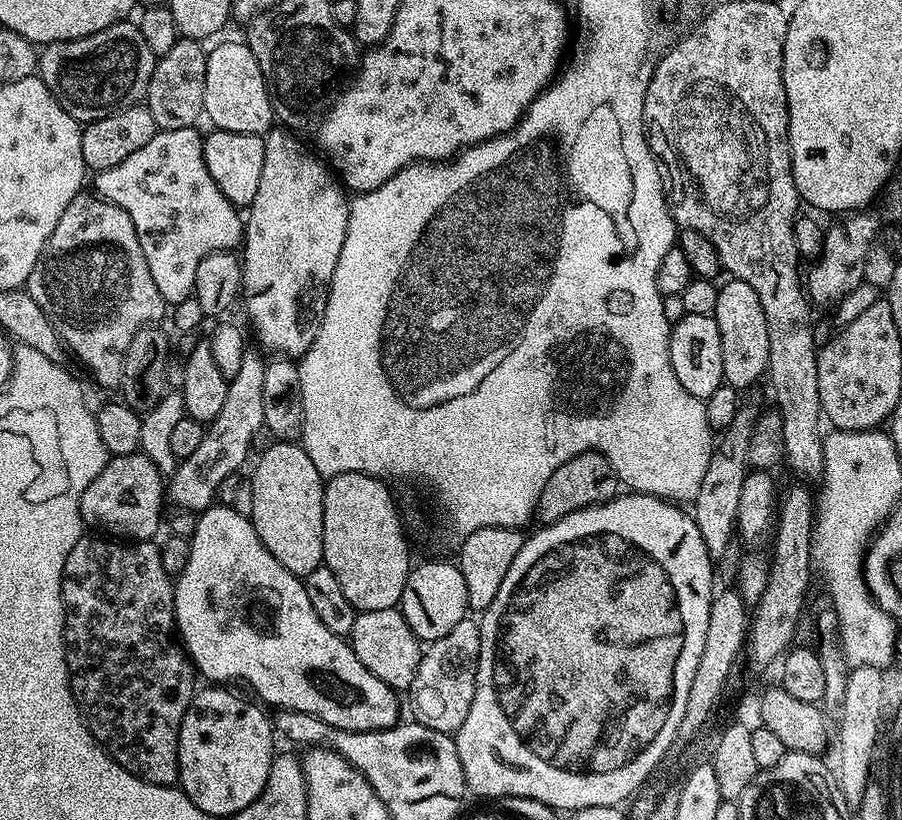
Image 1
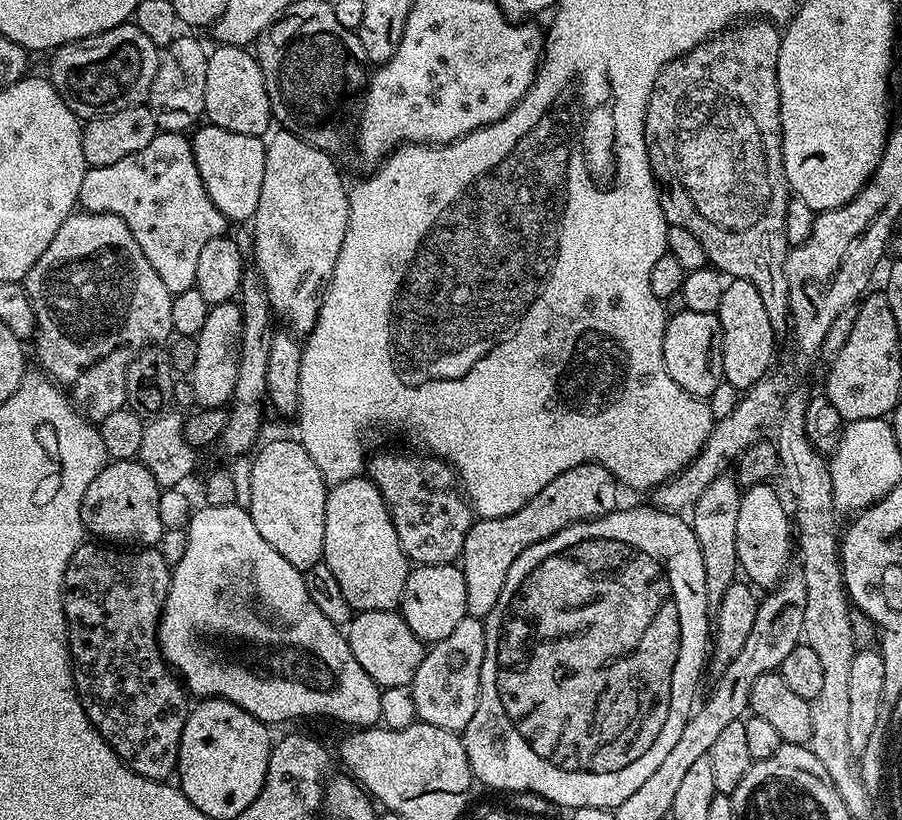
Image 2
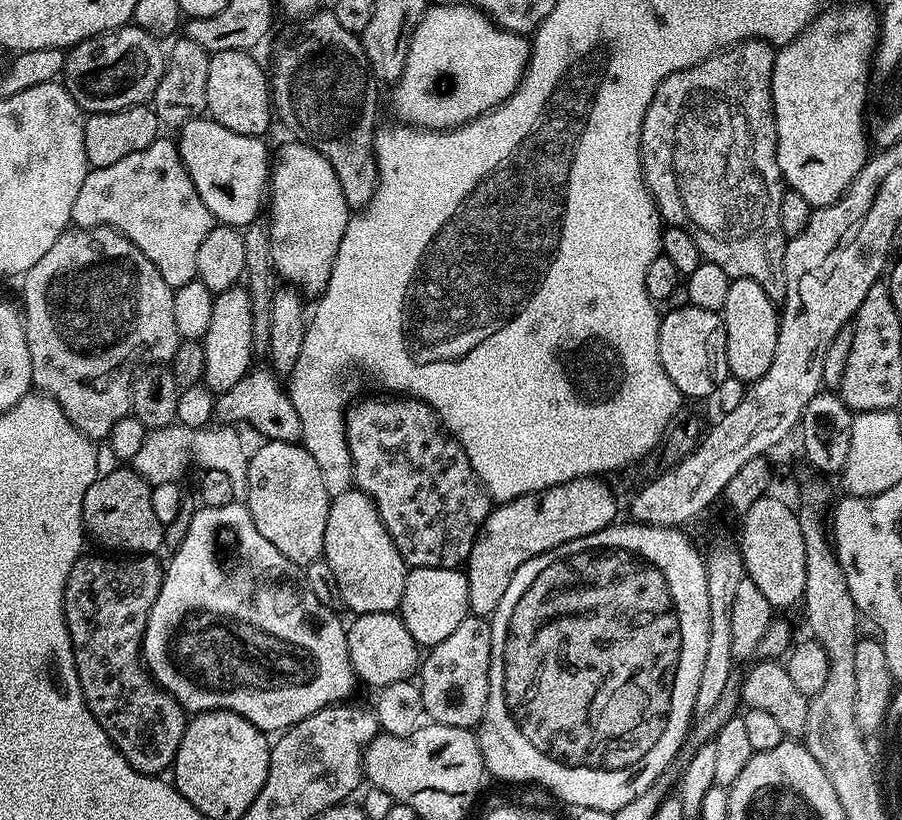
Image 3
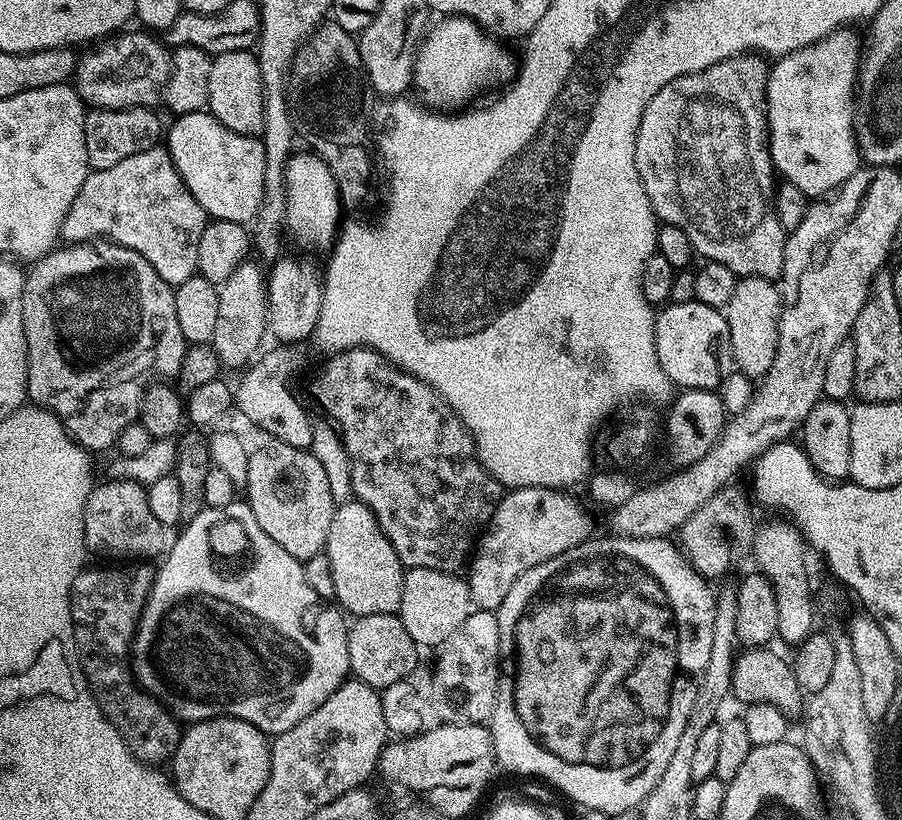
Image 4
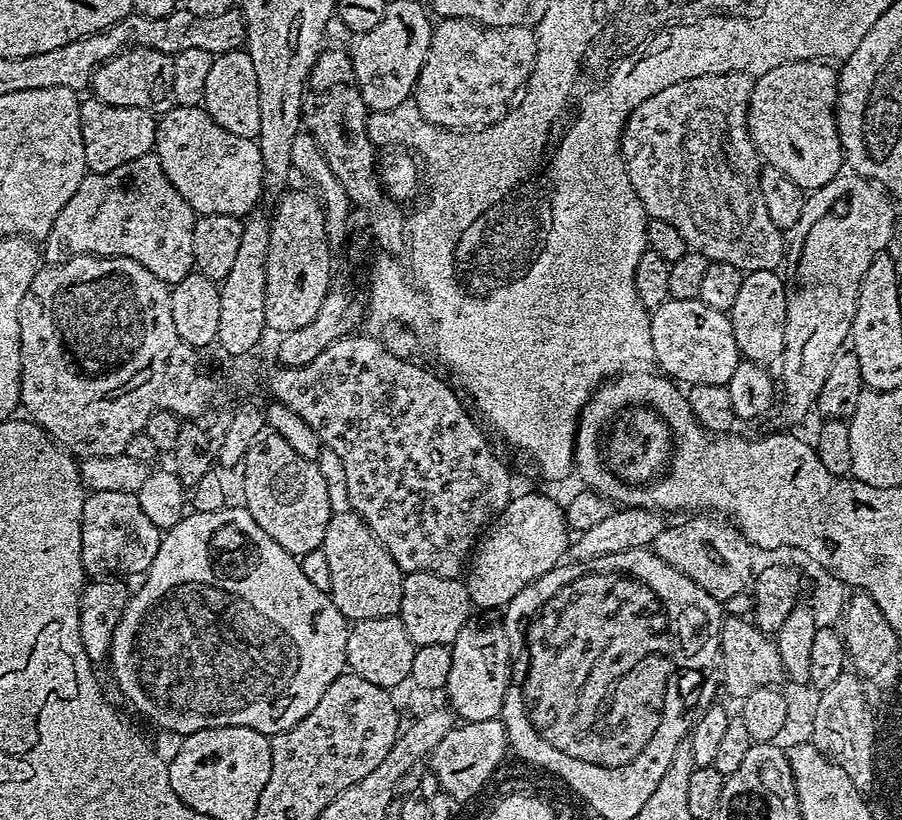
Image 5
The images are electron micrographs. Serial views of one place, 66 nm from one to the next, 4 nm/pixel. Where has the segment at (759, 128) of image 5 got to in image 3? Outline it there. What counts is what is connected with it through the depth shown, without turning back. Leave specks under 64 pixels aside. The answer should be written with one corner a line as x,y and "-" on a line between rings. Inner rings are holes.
850,4
846,8
834,12
828,11
823,11
820,17
813,20
797,40
792,40
791,43
783,45
776,52
776,61
772,67
772,108
776,119
778,166
785,185
791,191
802,194
802,198
806,198
806,202
810,202
814,206
836,203
847,192
856,175
861,172
870,159
870,151
868,152
870,140
866,135
866,105
870,87
872,58
876,50
876,41
880,35
880,22
877,13
872,13
864,4

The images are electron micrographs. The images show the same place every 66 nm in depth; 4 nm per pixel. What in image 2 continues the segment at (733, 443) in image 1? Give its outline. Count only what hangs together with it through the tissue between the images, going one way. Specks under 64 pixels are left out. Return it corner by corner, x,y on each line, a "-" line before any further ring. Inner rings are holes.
722,474
702,490
690,509
690,523
694,538
702,550
702,566
706,570
706,594
709,609
715,610
722,602
722,596
738,580
738,506
742,485
735,475

